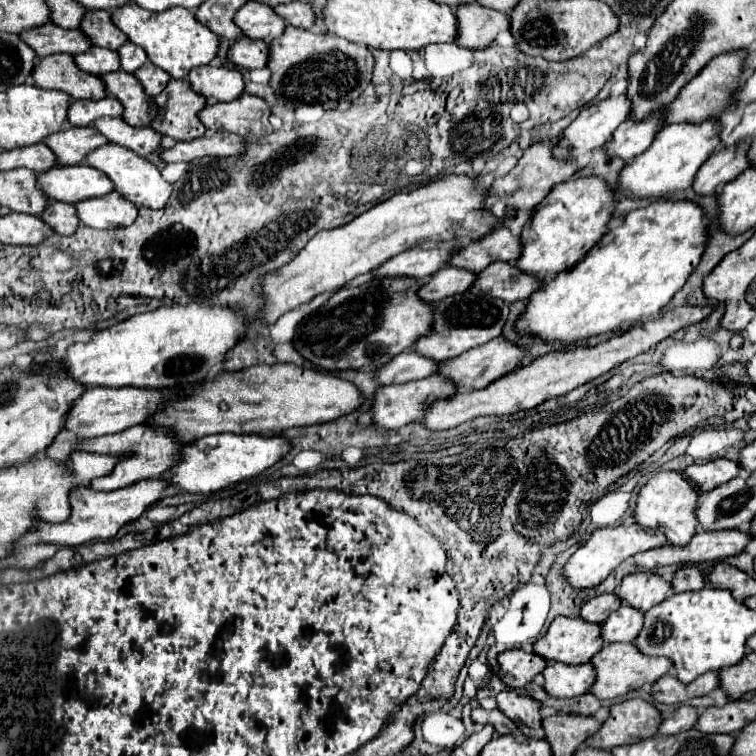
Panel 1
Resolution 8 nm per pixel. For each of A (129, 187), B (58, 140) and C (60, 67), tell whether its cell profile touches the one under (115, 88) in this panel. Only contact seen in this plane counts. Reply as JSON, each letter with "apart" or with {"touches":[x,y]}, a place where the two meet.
{"A":"apart","B":"apart","C":{"touches":[103,85]}}

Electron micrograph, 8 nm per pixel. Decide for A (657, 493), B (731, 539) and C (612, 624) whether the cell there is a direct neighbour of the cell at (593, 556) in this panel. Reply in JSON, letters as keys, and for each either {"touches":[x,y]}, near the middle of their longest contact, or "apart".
{"A":{"touches":[652,528]},"B":{"touches":[650,549]},"C":"apart"}

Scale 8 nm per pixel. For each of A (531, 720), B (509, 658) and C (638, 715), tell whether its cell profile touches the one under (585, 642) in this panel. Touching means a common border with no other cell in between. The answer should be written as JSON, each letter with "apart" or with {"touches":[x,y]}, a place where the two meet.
{"A":"apart","B":{"touches":[540,656]},"C":"apart"}

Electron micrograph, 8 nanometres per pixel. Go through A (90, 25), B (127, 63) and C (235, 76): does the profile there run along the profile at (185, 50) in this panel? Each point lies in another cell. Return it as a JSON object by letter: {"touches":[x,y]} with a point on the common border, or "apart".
{"A":{"touches":[117,27]},"B":{"touches":[140,47]},"C":{"touches":[194,68]}}

